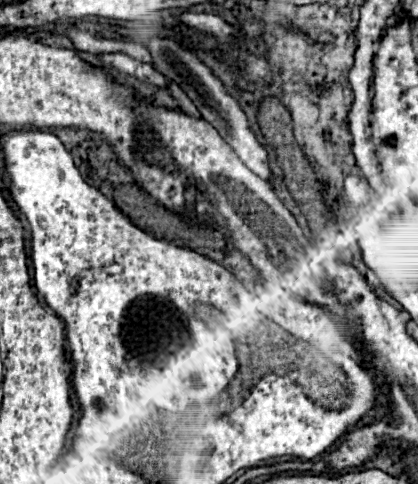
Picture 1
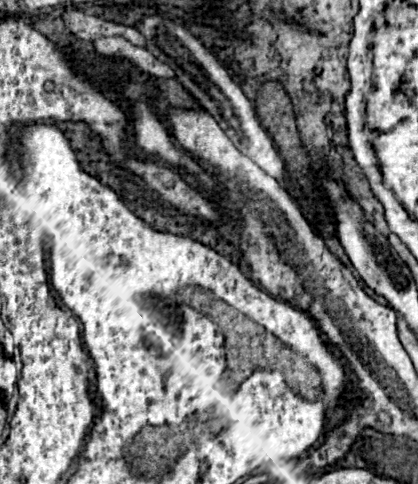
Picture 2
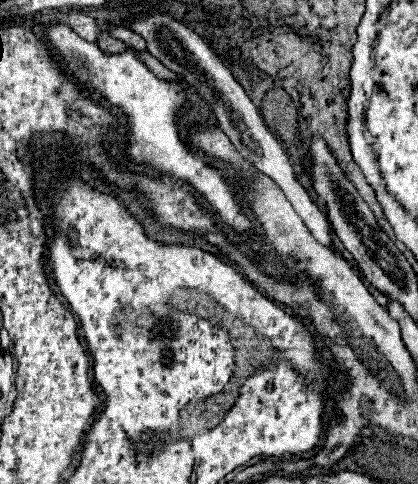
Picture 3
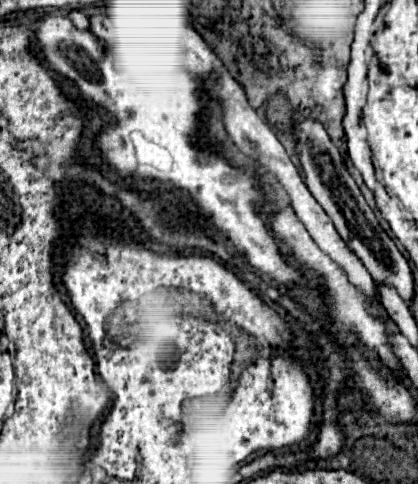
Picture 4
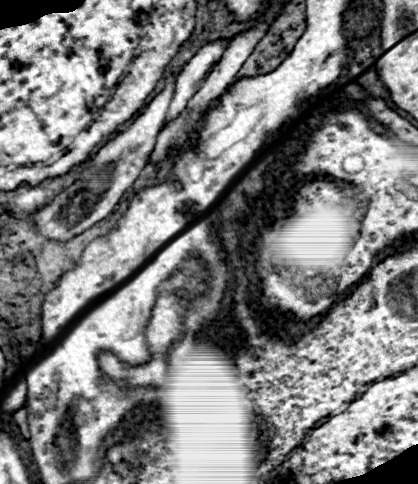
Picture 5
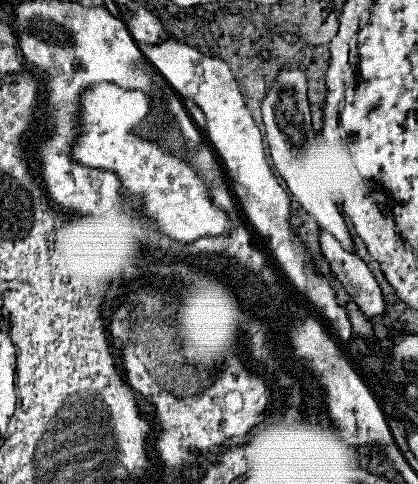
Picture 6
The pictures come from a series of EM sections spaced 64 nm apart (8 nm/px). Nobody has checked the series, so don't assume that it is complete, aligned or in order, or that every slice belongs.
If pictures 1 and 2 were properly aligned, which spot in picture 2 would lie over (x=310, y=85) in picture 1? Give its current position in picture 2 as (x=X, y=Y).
(x=311, y=73)

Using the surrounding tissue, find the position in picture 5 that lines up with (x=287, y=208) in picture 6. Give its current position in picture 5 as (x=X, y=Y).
(x=146, y=180)

